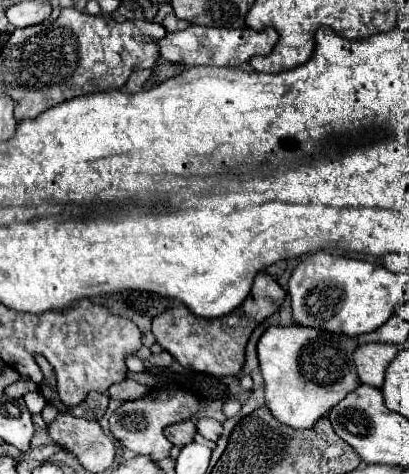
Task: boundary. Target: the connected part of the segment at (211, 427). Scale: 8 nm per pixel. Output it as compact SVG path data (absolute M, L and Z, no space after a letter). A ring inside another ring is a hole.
M200 418L196 422L196 428L206 440L212 440L212 442L216 442L220 438L220 434L222 434L222 424L212 420L212 418Z

